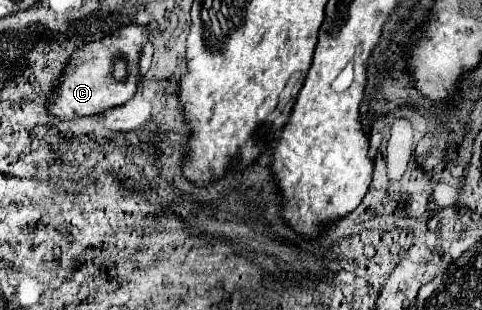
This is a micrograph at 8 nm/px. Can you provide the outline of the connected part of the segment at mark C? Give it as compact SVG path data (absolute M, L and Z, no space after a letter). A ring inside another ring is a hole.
M136 24L118 28L100 40L90 40L84 46L80 46L70 62L64 66L60 80L56 80L52 94L48 96L48 112L60 120L74 120L74 118L84 118L84 116L94 116L104 110L116 108L126 104L128 100L134 98L136 88L138 88L138 60L144 42L148 40L148 28L140 28ZM124 56L128 64L132 64L132 72L128 72L128 80L124 84L116 84L112 80L112 64L116 58Z

